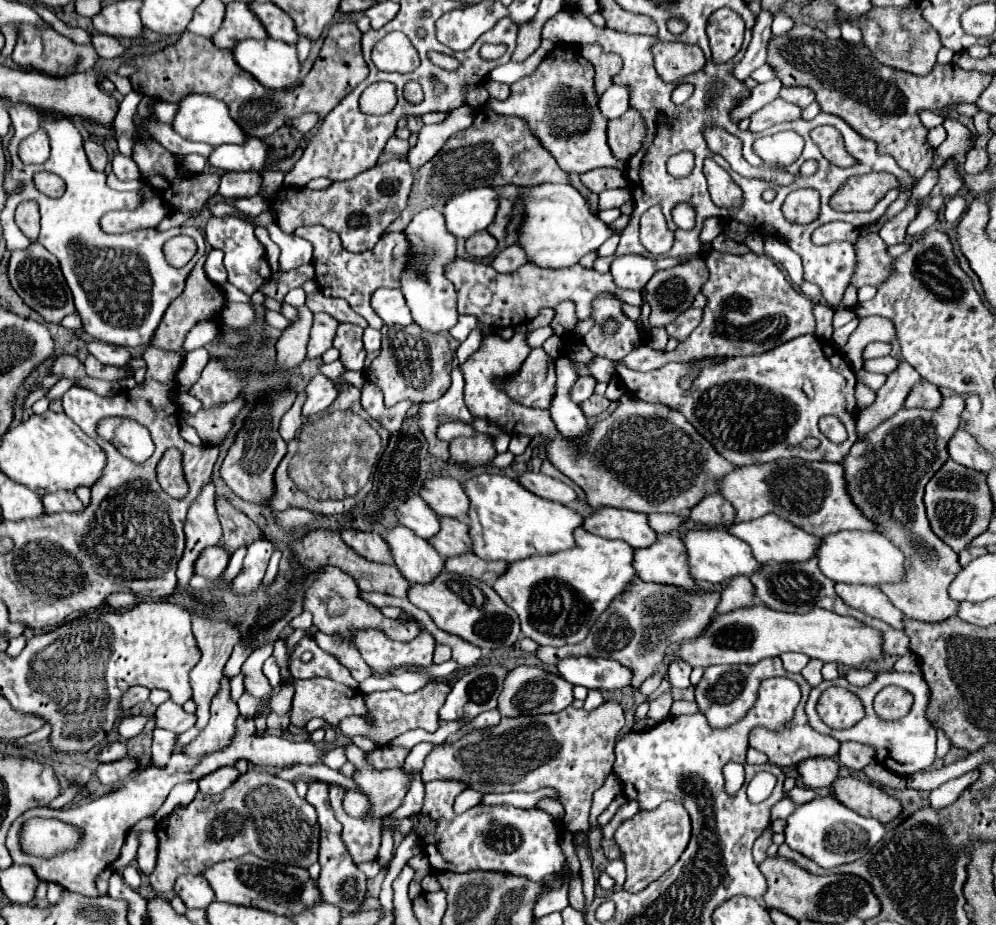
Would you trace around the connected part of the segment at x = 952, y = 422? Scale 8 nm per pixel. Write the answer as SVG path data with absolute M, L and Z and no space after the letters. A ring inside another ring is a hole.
M954 394L950 398L944 398L940 410L924 410L924 408L912 408L912 410L908 410L908 408L902 408L894 418L882 422L876 430L872 430L872 434L868 434L866 440L856 442L852 446L852 450L848 452L848 456L844 458L848 492L850 492L852 500L856 502L856 506L868 518L872 518L876 524L882 526L884 536L888 540L896 542L896 546L900 546L900 550L906 556L906 562L908 562L908 578L904 578L904 582L898 582L894 586L880 586L880 588L882 588L884 594L888 594L888 598L892 600L892 604L896 608L900 608L906 618L912 618L912 620L944 622L944 620L956 616L958 614L958 606L960 606L958 602L954 602L948 596L948 586L956 578L956 574L960 572L958 554L952 548L948 548L930 530L922 496L924 496L926 482L948 460L946 444L954 436L954 432L958 430L958 424L962 420L962 410L964 410L964 396L958 396L958 394Z

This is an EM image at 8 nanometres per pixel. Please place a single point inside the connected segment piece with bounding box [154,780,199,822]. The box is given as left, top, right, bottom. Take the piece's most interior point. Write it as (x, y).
(183, 793)

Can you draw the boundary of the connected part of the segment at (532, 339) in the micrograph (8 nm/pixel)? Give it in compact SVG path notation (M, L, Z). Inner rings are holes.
M544 326L544 328L536 328L532 332L526 334L526 340L528 340L528 346L530 348L538 348L544 344L544 340L548 340L550 336L554 334L554 330L550 326Z

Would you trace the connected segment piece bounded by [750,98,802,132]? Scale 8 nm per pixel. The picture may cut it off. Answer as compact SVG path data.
M782 98L770 102L768 106L764 106L762 110L754 112L750 116L750 130L752 132L762 132L774 124L780 122L790 122L790 120L798 120L802 116L802 108L794 106L790 102L784 102Z

